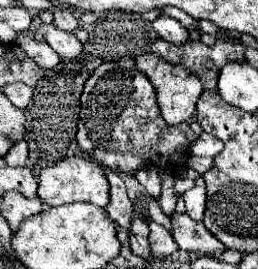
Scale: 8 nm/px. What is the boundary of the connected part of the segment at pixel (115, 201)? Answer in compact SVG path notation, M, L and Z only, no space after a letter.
M108 171L106 177L108 177L108 183L110 183L110 203L108 203L106 211L108 211L110 217L114 217L114 221L120 227L130 231L134 211L132 211L132 201L126 195L126 185L124 185L122 177L114 171Z

